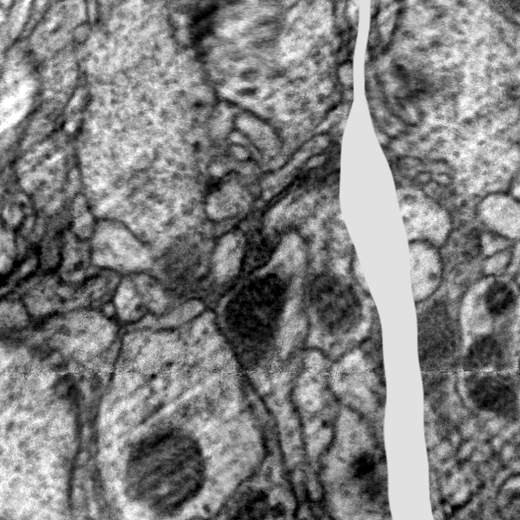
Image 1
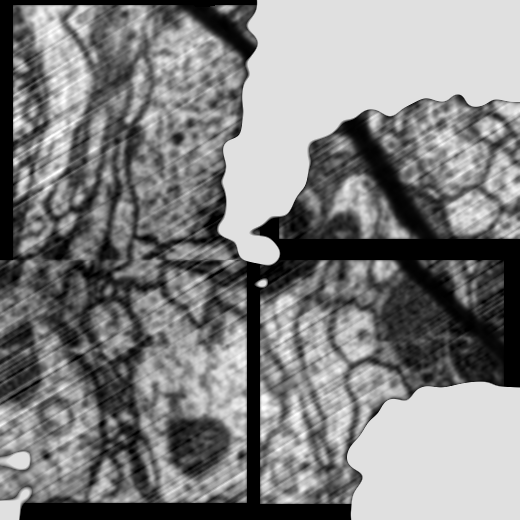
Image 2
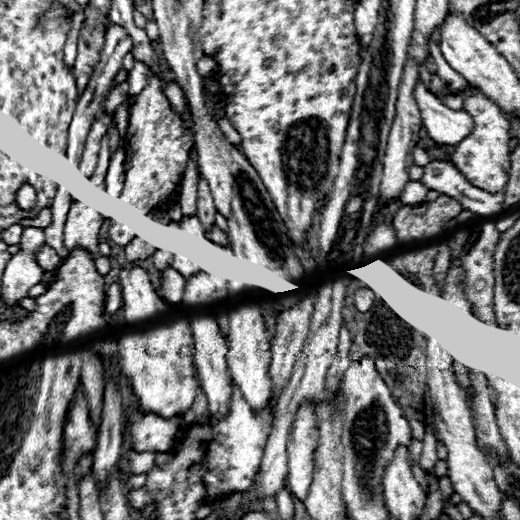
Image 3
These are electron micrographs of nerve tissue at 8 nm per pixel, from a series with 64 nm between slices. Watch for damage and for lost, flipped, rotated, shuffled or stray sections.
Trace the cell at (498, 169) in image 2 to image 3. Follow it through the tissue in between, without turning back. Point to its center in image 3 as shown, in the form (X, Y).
(485, 158)

